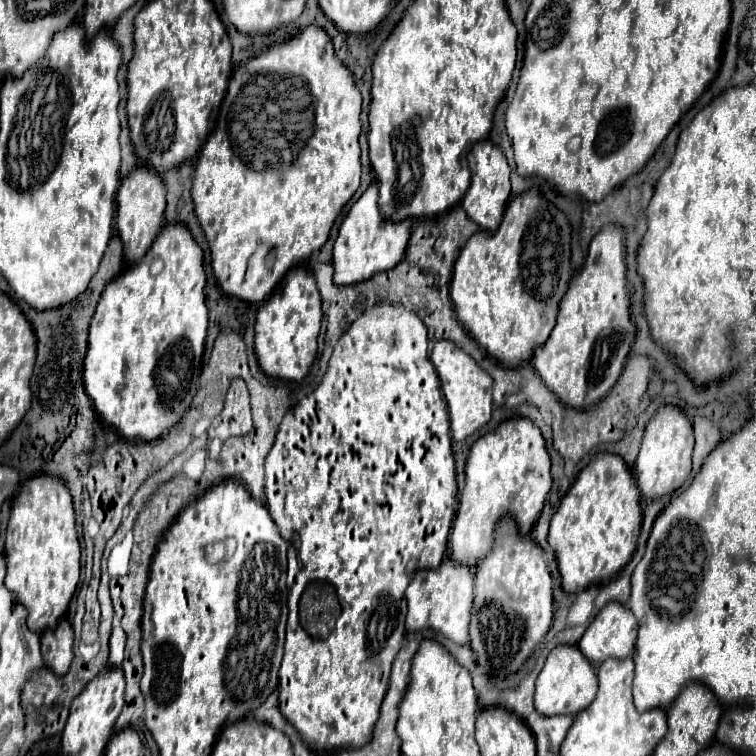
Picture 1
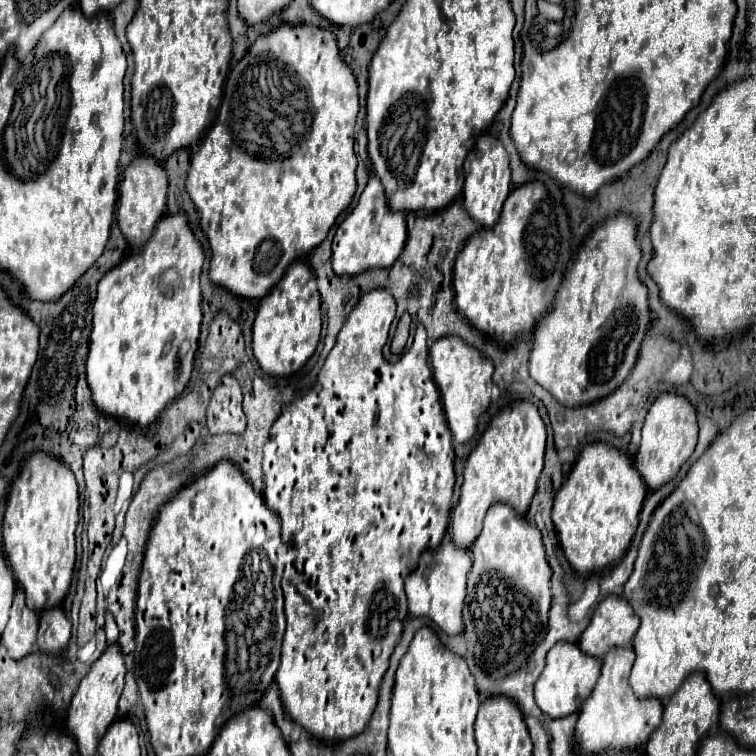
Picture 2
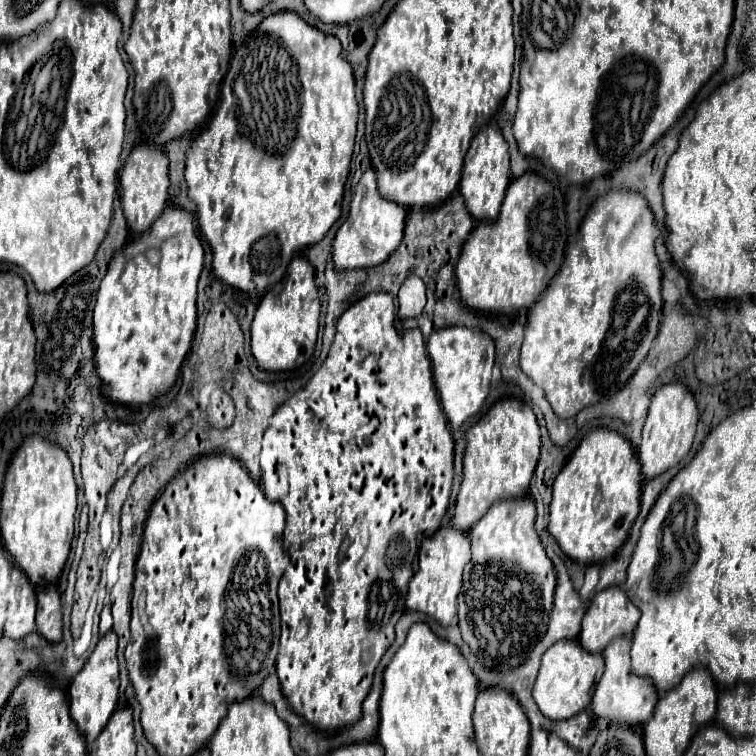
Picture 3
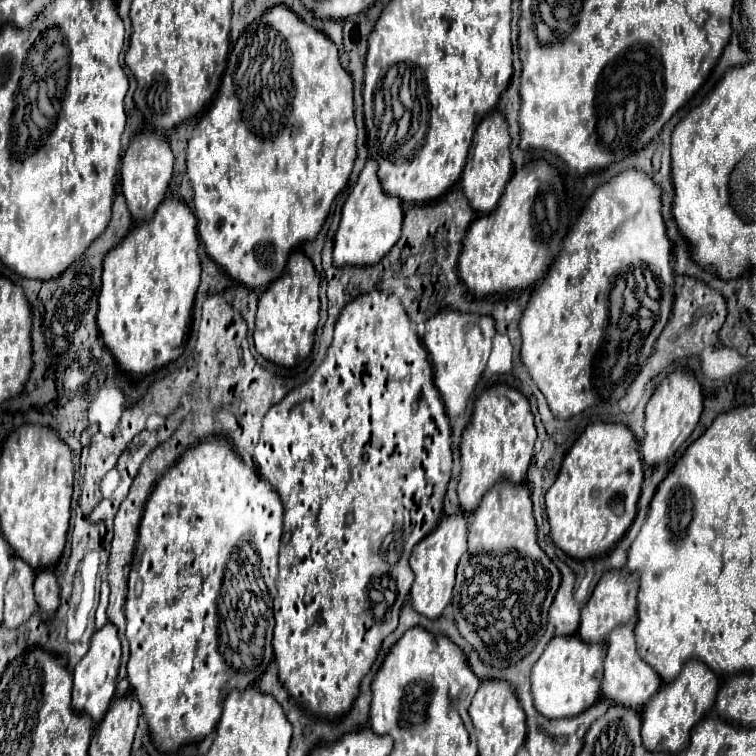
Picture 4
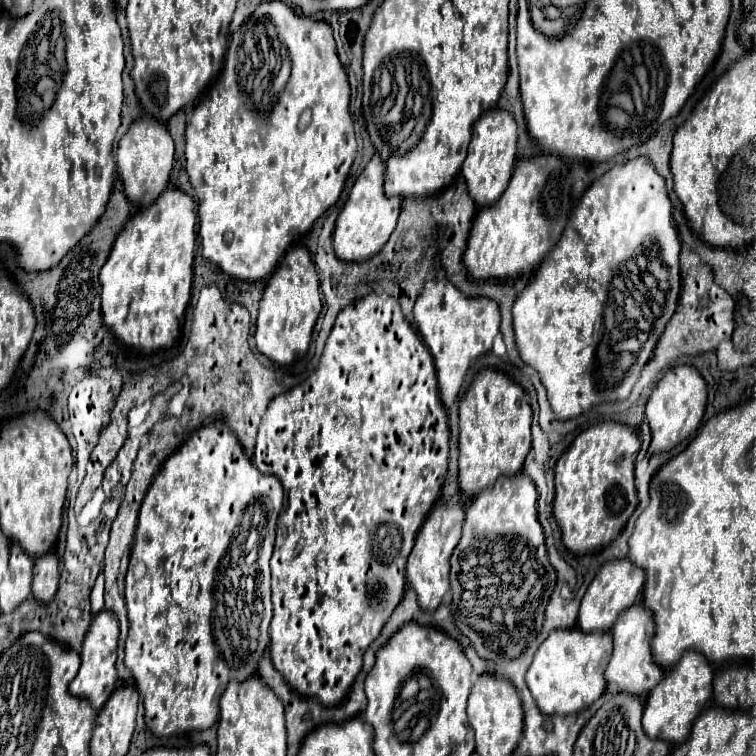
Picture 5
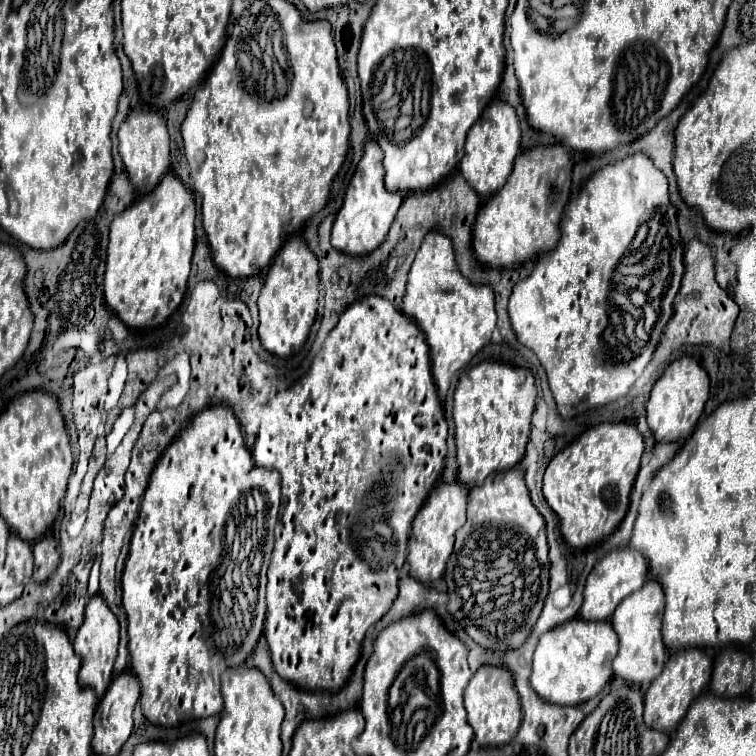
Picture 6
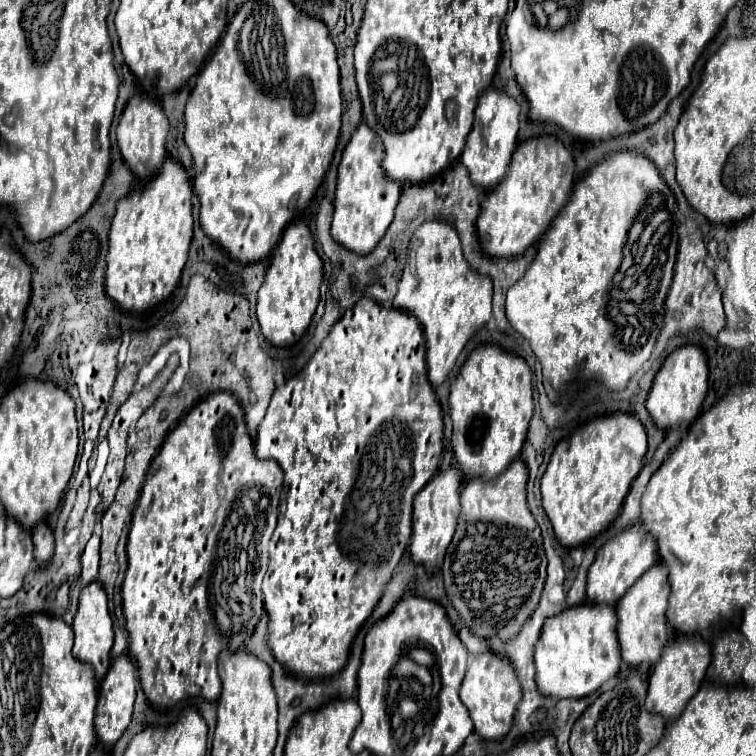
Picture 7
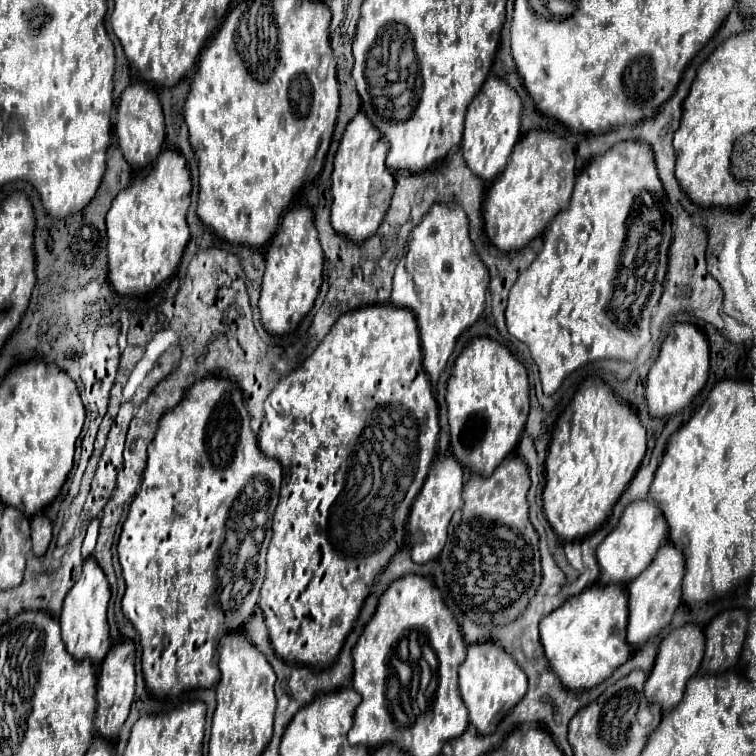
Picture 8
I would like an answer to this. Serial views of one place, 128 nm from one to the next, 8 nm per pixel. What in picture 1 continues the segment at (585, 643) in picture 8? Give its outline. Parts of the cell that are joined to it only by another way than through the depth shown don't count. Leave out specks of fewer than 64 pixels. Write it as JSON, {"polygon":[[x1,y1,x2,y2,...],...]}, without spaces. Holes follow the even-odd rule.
{"polygon":[[568,644,556,646,538,674,536,680,536,694,534,694,534,708,540,716,576,716,580,710,584,710,596,696,598,680,596,680,596,666,586,660,586,656,576,648]]}

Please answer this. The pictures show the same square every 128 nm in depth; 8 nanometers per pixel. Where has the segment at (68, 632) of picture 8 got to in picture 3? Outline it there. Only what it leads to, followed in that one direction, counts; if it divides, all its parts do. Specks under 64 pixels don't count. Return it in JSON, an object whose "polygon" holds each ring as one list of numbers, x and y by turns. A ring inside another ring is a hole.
{"polygon":[[108,632,106,636,102,636,96,650,92,652,92,656,84,664,84,668,76,674,76,678,72,680,70,690,68,690,68,694,70,694,70,716,76,722,78,730,84,734,88,744,92,744,98,738,98,734,102,732,102,728,110,720,112,712,116,710,118,688,120,688,120,672,118,672,116,650,118,650,118,636,114,632]]}

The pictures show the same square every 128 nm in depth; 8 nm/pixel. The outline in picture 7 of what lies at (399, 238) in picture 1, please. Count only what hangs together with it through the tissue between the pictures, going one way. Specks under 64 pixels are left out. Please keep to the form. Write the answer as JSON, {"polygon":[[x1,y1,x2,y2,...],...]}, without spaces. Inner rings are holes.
{"polygon":[[364,122,354,132,350,144,342,154,342,162,338,168,338,188,334,200,334,220,332,220,332,238,344,248,356,254,370,254,386,228,394,218,394,208,400,200,400,182,390,182,386,174,382,174,382,144,378,142,378,134,370,130]]}

